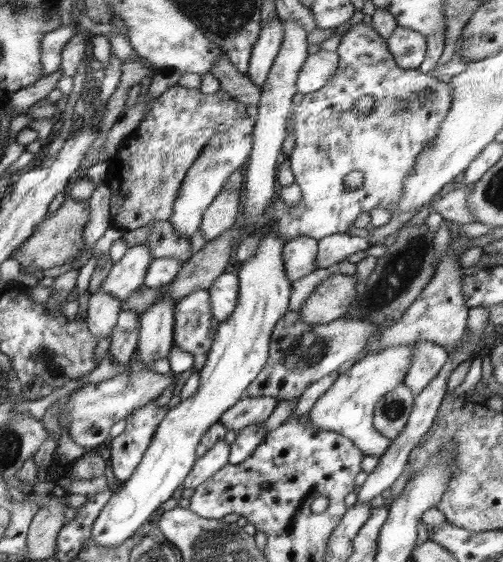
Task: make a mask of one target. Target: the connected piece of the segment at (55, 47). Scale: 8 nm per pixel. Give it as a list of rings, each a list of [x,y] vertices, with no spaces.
[[[76,22],[76,27],[61,25],[57,30],[43,36],[41,40],[41,64],[44,68],[44,76],[42,77],[49,76],[52,72],[59,70],[63,47],[80,31],[82,29]]]

